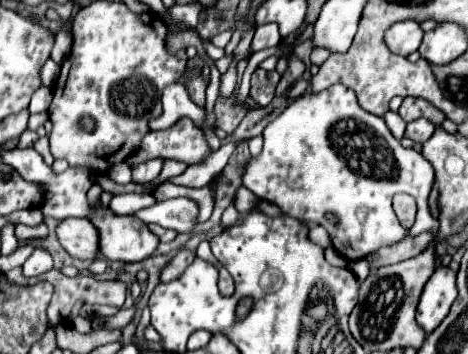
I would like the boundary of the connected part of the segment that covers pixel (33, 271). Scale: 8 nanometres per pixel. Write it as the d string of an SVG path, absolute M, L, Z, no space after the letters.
M37 248L37 250L33 250L33 254L25 260L25 264L21 268L23 268L23 276L33 278L33 276L41 276L41 274L49 272L53 268L53 260L51 260L49 252L45 252L43 248Z

